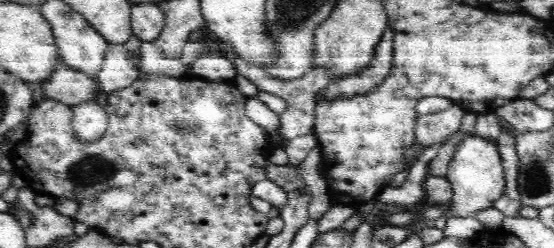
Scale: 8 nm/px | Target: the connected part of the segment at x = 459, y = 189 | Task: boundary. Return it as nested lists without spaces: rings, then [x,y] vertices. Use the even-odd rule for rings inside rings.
[[[466,136],[456,147],[454,157],[450,162],[445,177],[453,187],[453,196],[446,205],[449,206],[449,214],[444,217],[428,220],[424,229],[428,227],[438,227],[444,230],[448,219],[452,217],[474,217],[478,211],[492,207],[492,203],[500,197],[504,187],[506,187],[506,178],[502,170],[502,158],[498,153],[496,144],[478,136]]]

